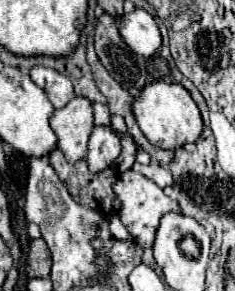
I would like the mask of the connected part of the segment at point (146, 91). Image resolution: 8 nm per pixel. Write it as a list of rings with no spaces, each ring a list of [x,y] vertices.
[[[156,81],[146,85],[132,105],[134,117],[146,139],[160,149],[178,149],[186,143],[196,143],[202,135],[202,115],[190,93],[180,83]]]

